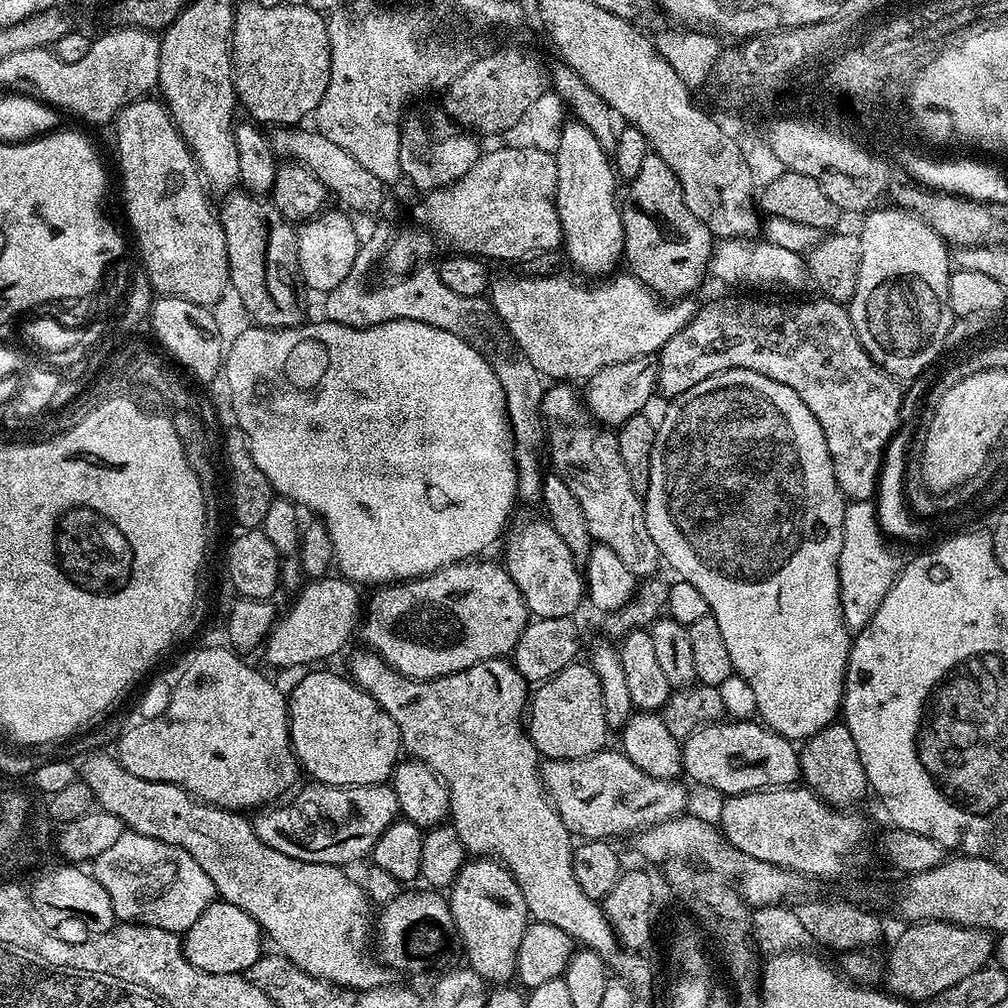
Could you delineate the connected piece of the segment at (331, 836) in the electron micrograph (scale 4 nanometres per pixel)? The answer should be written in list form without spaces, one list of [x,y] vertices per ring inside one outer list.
[[[308,782],[302,788],[283,802],[259,809],[251,817],[251,822],[252,832],[258,834],[266,846],[304,864],[348,866],[351,860],[360,860],[363,856],[365,859],[378,838],[382,838],[382,830],[400,816],[398,798],[387,783],[339,788]]]

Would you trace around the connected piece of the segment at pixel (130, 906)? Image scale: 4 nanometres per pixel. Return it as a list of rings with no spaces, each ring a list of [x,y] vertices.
[[[125,830],[122,838],[114,842],[96,860],[91,861],[92,876],[110,894],[117,921],[145,924],[167,932],[183,934],[217,899],[214,882],[190,858],[185,848],[170,846],[158,838],[143,836]]]

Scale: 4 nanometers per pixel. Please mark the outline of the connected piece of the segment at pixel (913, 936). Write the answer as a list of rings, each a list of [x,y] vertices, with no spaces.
[[[921,920],[907,927],[893,942],[892,953],[887,953],[883,979],[887,991],[902,1000],[927,1002],[934,994],[942,994],[942,990],[962,982],[962,978],[974,974],[993,959],[994,936],[985,929],[964,928],[944,920]]]

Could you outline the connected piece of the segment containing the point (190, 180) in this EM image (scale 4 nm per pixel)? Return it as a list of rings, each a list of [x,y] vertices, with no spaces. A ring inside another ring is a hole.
[[[141,98],[126,105],[114,121],[116,148],[120,151],[120,180],[124,183],[124,200],[128,203],[128,224],[140,247],[139,263],[151,272],[151,281],[160,296],[173,296],[186,302],[213,306],[230,292],[226,234],[220,225],[219,215],[214,211],[214,204],[212,208],[208,201],[209,189],[200,175],[196,157],[176,129],[167,104],[152,99]]]

